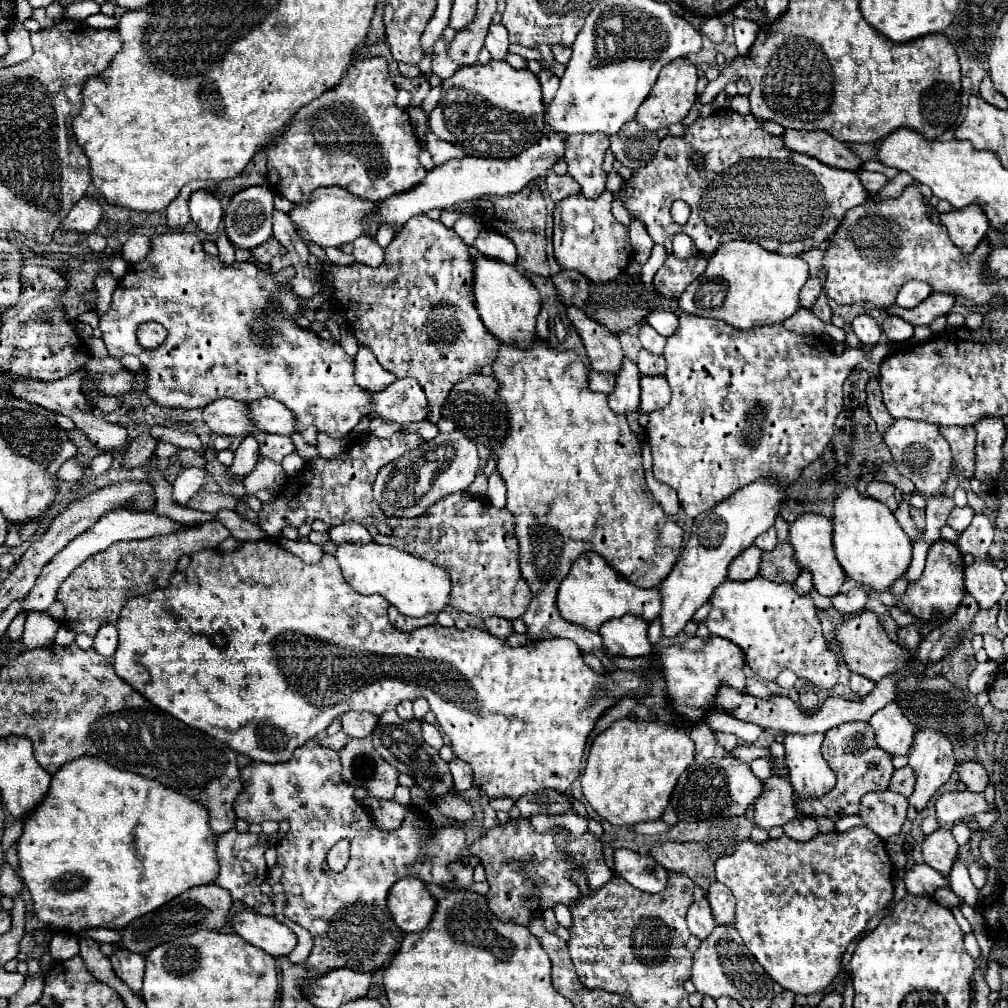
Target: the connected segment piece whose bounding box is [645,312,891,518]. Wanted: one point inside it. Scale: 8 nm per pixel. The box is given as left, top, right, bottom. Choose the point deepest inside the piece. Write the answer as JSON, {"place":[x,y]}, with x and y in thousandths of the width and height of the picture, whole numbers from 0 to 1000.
{"place":[755,400]}

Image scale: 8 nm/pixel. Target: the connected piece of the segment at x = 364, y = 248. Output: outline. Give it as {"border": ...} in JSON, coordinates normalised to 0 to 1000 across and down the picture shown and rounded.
{"border":[[[356,234],[350,240],[350,254],[352,260],[374,266],[380,260],[380,246],[366,234]]]}

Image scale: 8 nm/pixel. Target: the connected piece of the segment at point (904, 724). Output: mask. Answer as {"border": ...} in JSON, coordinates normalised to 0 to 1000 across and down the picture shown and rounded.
{"border":[[[884,696],[878,702],[874,702],[872,706],[868,706],[866,712],[862,714],[862,718],[868,724],[870,738],[878,746],[882,746],[884,750],[888,750],[888,748],[898,750],[902,746],[908,722],[888,696]]]}

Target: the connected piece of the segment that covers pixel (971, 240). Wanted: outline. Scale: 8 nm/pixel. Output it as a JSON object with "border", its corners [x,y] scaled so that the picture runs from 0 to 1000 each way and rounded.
{"border":[[[961,202],[961,206],[934,212],[934,220],[939,224],[943,238],[957,252],[963,252],[981,228],[981,216],[977,214],[977,210],[973,210],[973,206],[969,206],[969,202]]]}

